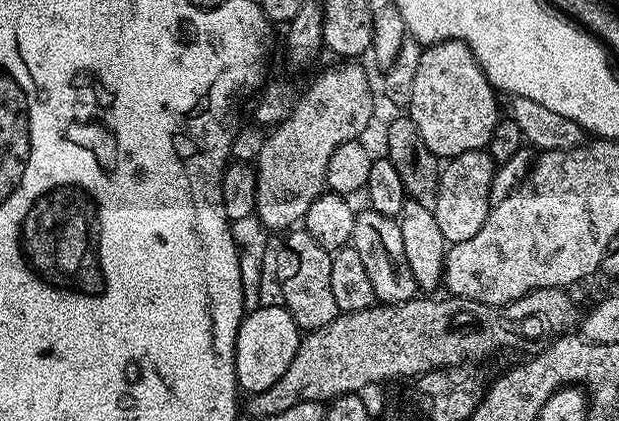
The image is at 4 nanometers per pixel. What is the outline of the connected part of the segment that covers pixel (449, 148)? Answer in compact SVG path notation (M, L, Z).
M438 42L423 49L416 77L412 83L412 100L408 117L420 128L424 144L439 159L449 160L464 152L486 150L492 128L500 117L498 98L476 56L462 42Z

